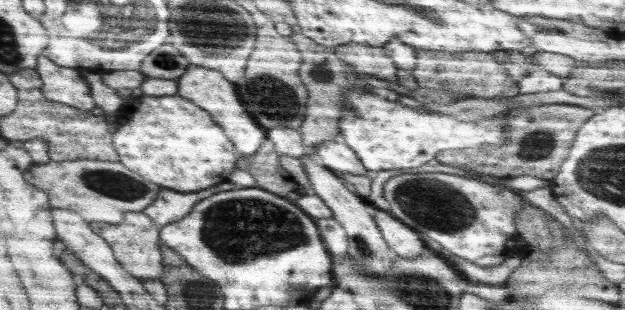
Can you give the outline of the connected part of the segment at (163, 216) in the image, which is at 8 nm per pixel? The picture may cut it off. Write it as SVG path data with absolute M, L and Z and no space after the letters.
M229 181L217 184L209 189L189 193L161 188L156 193L153 203L143 209L142 212L147 214L157 227L162 228L168 223L185 217L198 201L203 201L203 199L207 199L215 193L231 191L235 188L236 185Z

